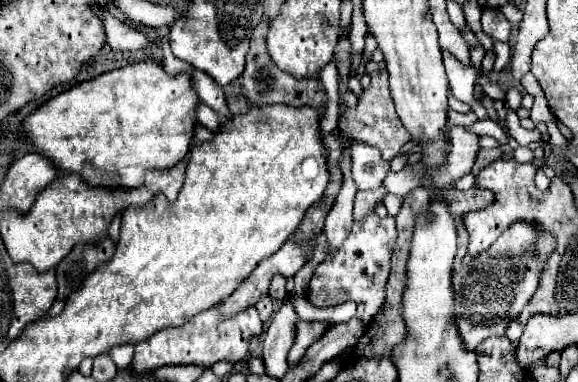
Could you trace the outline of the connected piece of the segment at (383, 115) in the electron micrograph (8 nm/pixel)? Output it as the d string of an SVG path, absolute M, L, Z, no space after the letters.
M374 71L374 73L370 73L370 77L372 77L372 87L360 95L356 109L348 109L344 113L338 127L340 127L340 131L352 135L352 139L362 139L374 147L380 147L382 157L386 161L391 161L398 155L400 149L410 141L410 137L408 137L404 125L400 123L400 119L396 117L392 97L388 93L388 73Z

